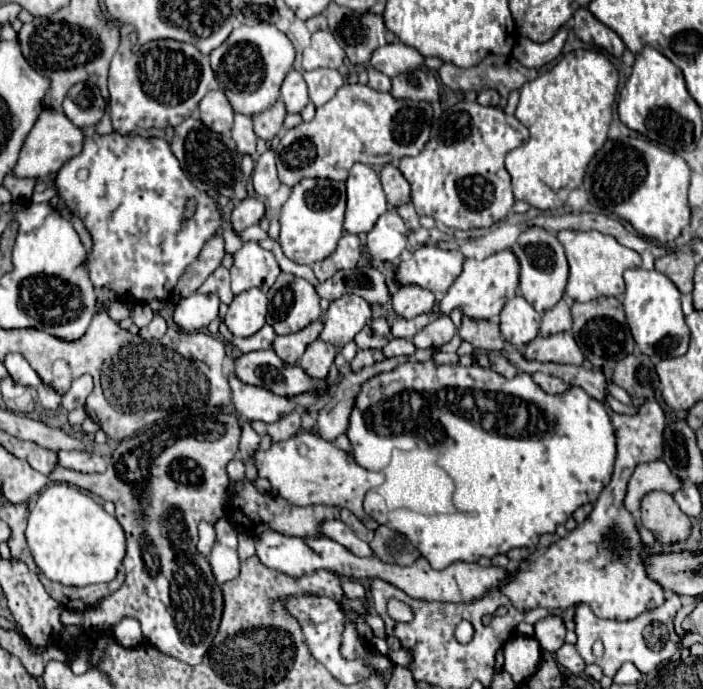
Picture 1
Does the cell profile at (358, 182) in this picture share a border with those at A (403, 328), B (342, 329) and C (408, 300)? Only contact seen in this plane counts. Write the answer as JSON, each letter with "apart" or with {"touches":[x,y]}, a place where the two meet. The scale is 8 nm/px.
{"A":"apart","B":"apart","C":"apart"}

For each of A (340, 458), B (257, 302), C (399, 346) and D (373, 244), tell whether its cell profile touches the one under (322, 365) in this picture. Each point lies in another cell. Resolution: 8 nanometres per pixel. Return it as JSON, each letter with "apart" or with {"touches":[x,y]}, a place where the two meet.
{"A":"apart","B":"apart","C":"apart","D":"apart"}

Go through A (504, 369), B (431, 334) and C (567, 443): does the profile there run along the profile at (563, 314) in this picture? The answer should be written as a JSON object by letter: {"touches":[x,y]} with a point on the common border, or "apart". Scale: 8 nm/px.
{"A":"apart","B":"apart","C":"apart"}

